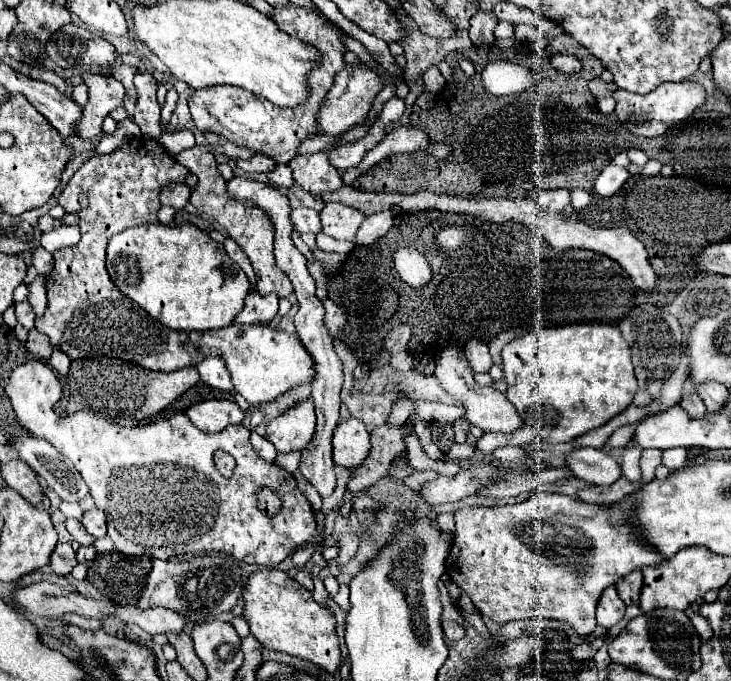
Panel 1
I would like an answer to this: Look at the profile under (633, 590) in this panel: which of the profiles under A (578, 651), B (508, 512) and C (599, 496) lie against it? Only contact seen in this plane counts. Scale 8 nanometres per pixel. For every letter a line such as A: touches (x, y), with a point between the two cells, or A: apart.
A: apart
B: touches (626, 575)
C: apart

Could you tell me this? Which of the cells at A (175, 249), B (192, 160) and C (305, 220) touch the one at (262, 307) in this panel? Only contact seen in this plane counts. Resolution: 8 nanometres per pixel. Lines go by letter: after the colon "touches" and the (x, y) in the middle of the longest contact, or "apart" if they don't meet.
A: touches (242, 307)
B: touches (267, 294)
C: apart

